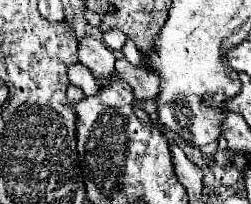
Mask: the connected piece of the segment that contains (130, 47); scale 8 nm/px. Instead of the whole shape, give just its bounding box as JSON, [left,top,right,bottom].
[122,39,144,65]

